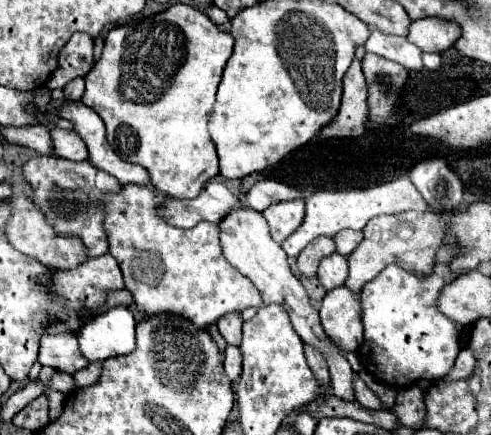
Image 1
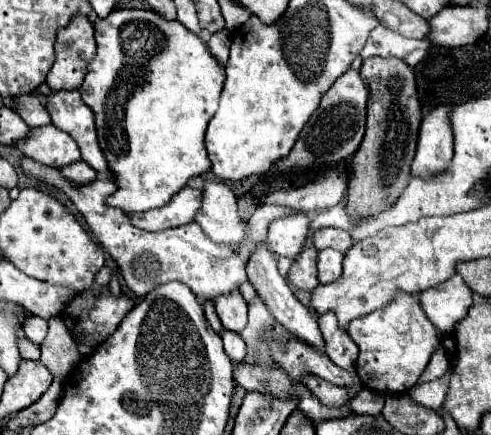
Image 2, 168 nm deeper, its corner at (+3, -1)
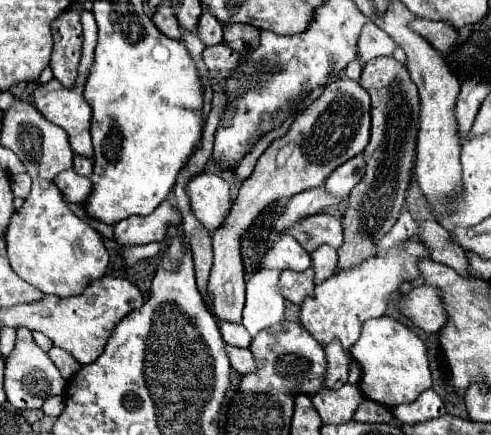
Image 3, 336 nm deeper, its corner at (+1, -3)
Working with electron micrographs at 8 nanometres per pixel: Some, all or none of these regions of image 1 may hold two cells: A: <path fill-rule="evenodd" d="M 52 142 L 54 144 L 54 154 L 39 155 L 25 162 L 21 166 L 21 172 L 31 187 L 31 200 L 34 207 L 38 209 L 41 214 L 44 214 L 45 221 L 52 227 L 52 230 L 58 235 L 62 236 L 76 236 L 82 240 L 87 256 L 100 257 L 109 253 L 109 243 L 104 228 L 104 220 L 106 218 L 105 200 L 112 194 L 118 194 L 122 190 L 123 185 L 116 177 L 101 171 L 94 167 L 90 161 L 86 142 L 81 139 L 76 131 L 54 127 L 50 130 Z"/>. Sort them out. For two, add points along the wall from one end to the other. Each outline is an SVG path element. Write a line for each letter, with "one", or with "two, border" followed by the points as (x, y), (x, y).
A: two, border (54, 154), (71, 160), (86, 160)

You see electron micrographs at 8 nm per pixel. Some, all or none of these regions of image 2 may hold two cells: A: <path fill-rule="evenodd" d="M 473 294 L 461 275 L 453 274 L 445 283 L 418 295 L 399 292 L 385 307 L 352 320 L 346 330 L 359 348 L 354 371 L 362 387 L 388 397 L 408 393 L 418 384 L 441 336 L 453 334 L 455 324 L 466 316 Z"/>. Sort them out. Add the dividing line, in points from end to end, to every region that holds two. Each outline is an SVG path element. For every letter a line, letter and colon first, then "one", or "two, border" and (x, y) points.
A: two, border (418, 295), (417, 298), (421, 309), (441, 335)

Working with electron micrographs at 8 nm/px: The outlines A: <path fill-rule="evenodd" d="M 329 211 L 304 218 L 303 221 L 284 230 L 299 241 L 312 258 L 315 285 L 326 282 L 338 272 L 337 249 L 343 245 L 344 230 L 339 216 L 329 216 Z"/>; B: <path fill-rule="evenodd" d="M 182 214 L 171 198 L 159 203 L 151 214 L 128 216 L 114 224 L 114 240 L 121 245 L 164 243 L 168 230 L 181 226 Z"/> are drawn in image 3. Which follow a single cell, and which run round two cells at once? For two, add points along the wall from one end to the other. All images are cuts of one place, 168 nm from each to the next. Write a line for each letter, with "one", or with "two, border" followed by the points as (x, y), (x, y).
A: two, border (336, 249), (331, 245), (324, 244), (319, 245), (309, 254)
B: one

